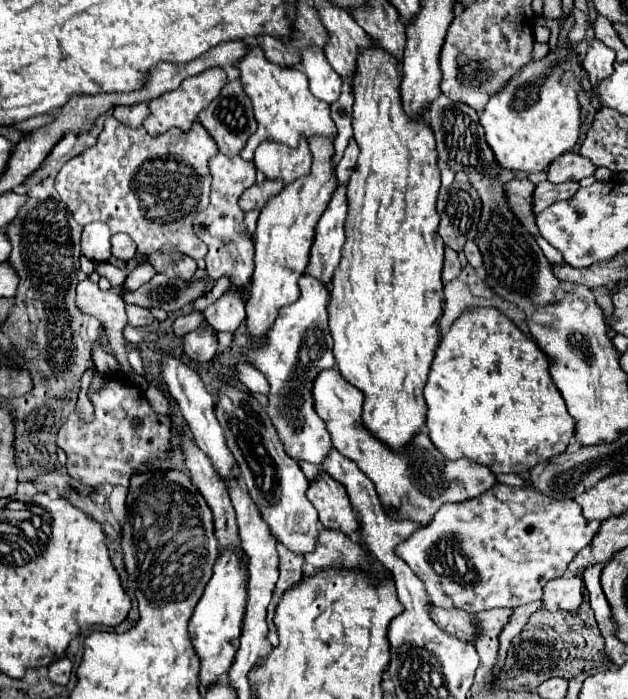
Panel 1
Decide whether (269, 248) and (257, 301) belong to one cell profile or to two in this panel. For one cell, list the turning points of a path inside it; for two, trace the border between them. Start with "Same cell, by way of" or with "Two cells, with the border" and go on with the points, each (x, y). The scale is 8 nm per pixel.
Same cell, by way of (260, 275)

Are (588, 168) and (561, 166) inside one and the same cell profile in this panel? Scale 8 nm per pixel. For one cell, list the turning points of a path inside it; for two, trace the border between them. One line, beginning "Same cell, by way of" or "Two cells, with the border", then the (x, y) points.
Same cell, by way of (574, 168)

